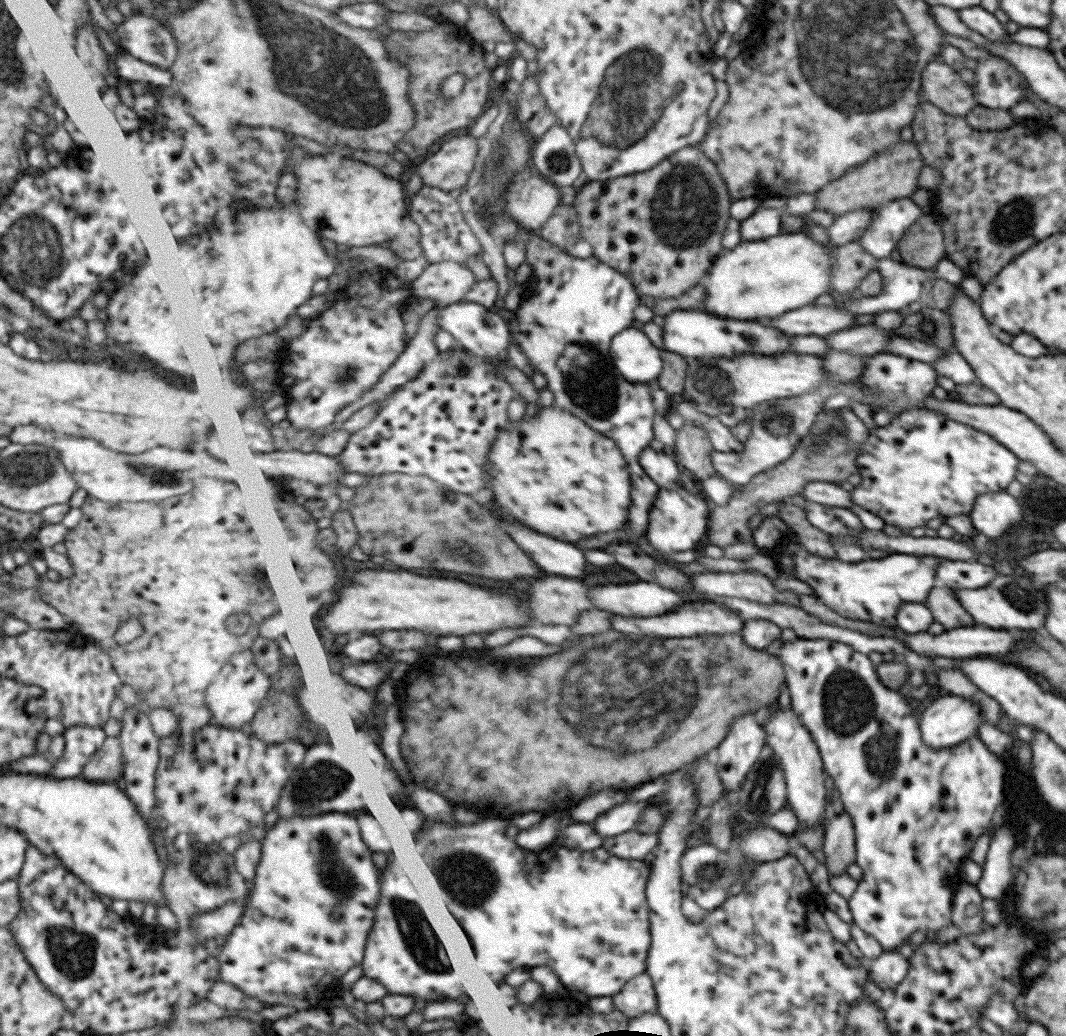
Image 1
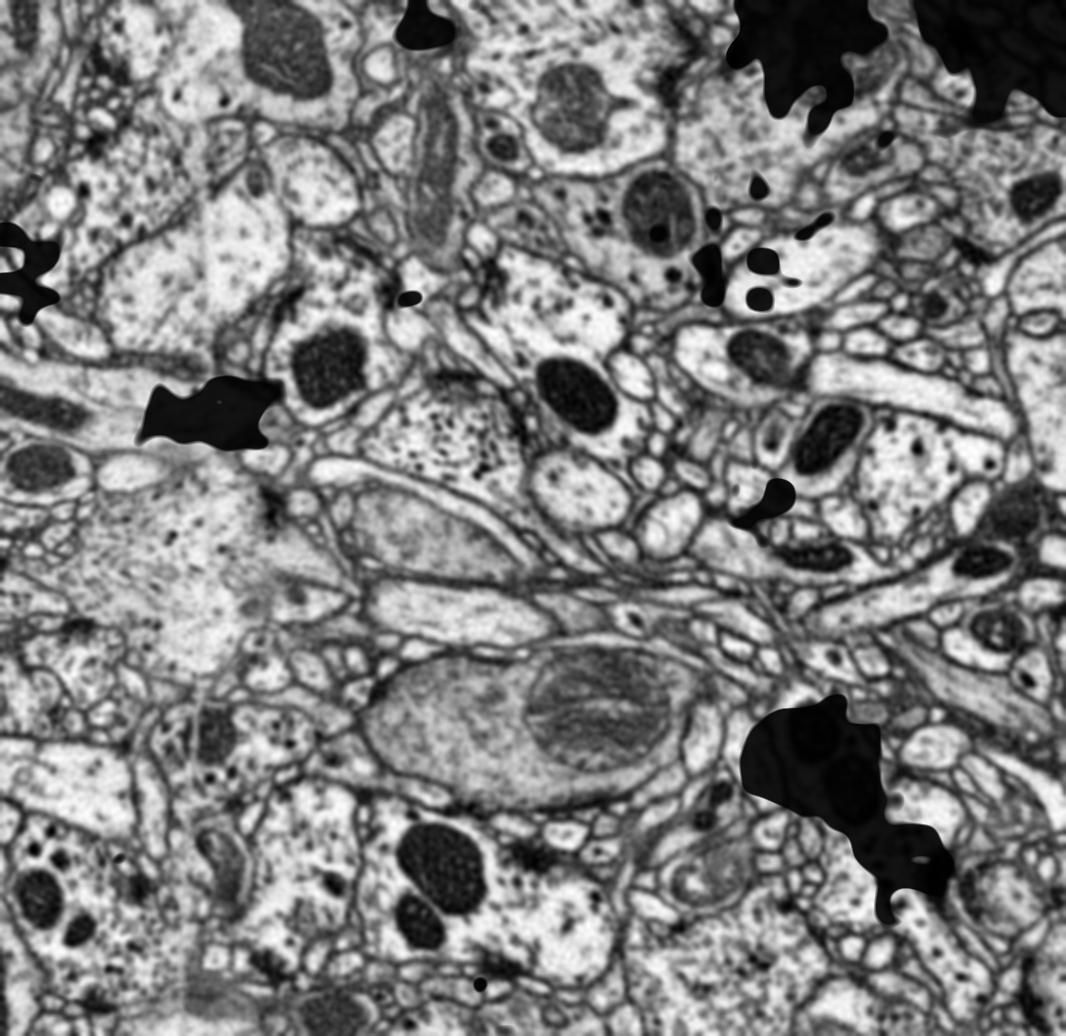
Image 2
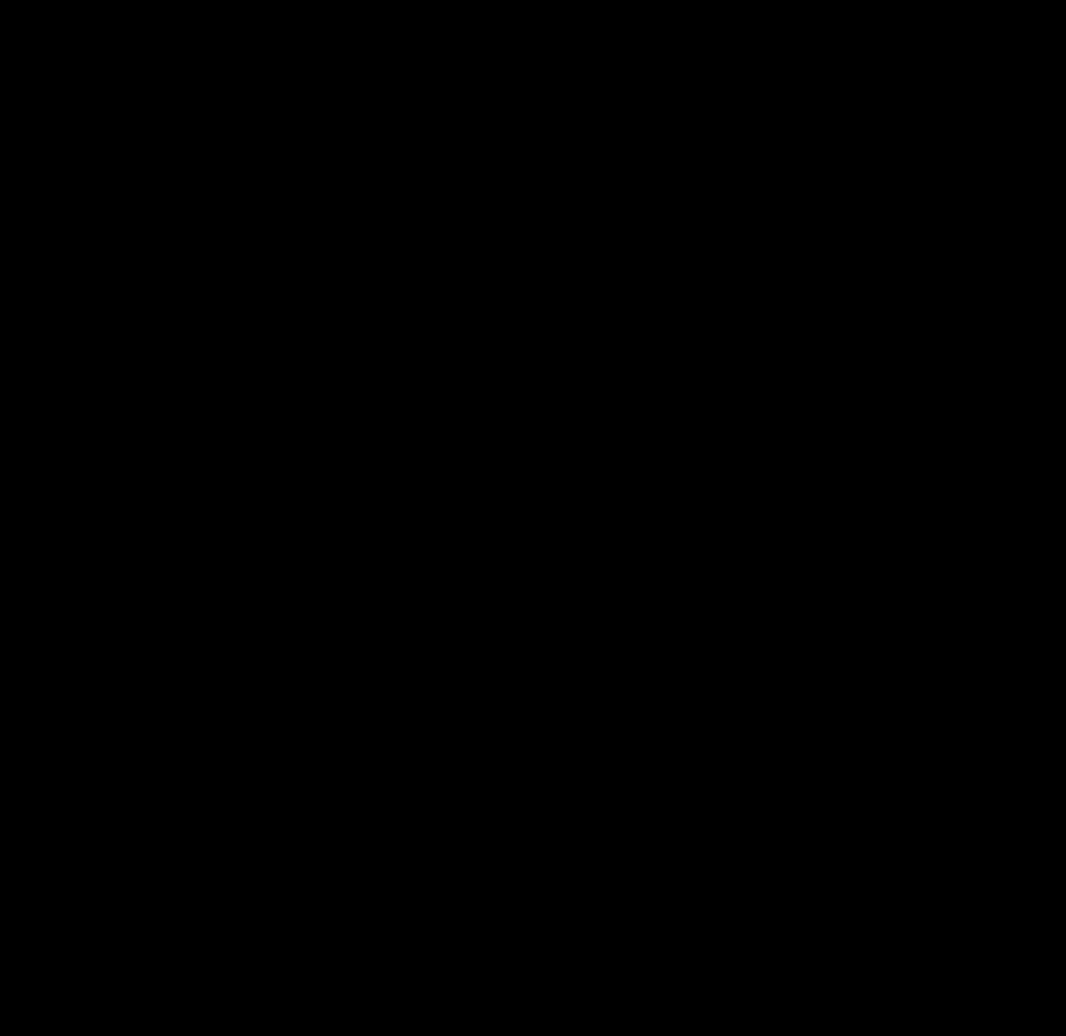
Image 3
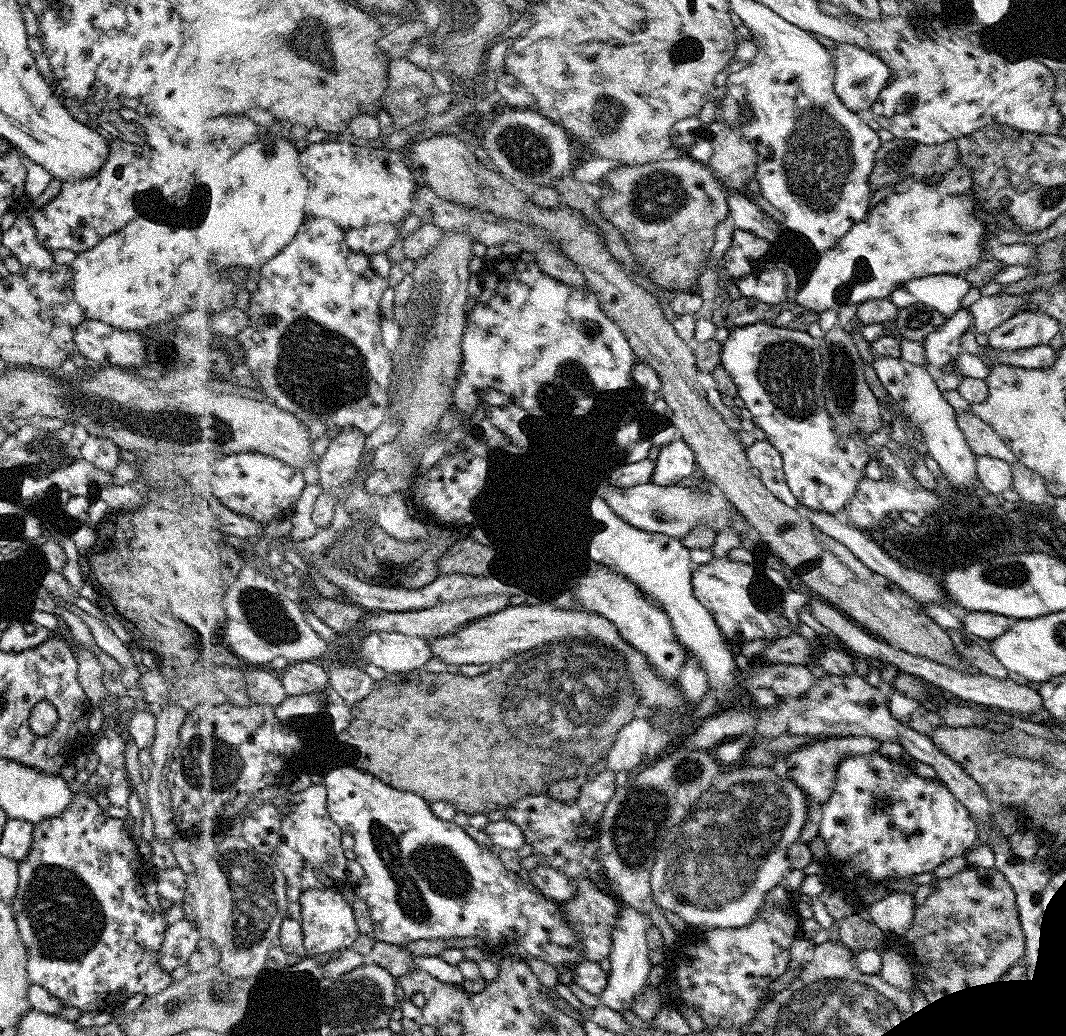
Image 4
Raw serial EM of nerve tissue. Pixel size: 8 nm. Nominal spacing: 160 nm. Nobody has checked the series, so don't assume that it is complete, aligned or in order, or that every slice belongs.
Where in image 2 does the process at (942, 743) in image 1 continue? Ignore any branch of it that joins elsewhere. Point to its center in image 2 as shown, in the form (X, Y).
(934, 747)

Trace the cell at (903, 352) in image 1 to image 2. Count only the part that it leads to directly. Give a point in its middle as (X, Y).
(965, 334)

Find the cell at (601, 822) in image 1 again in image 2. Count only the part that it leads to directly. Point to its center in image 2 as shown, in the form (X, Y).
(569, 836)

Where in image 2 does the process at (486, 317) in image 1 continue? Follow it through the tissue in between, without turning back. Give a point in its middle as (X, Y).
(457, 334)

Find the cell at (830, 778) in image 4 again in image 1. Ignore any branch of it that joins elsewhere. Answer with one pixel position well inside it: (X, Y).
(839, 845)

